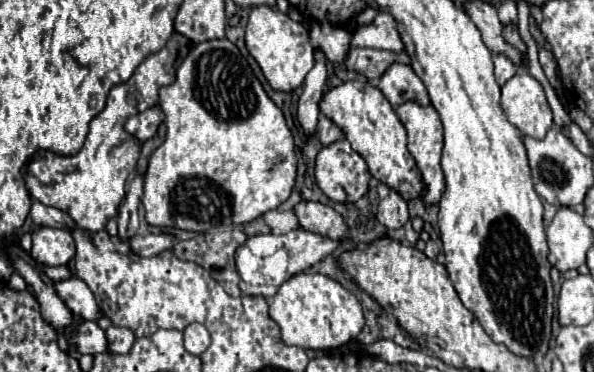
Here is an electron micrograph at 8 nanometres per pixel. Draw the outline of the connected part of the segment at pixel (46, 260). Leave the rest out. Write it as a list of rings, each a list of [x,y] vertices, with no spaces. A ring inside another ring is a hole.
[[[39,227],[33,231],[33,247],[31,257],[37,263],[57,267],[67,265],[75,257],[75,243],[67,229],[51,229]]]

